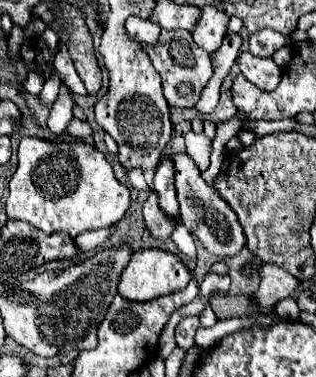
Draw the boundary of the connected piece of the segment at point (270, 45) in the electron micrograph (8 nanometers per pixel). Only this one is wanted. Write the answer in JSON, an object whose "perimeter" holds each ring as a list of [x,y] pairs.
{"perimeter":[[[261,30],[261,32],[255,32],[251,34],[249,38],[249,52],[255,54],[255,56],[267,56],[267,58],[273,58],[273,54],[281,48],[289,44],[289,38],[281,36],[279,32],[275,30]]]}

